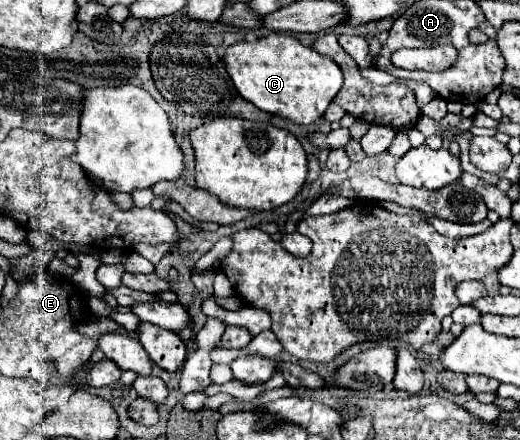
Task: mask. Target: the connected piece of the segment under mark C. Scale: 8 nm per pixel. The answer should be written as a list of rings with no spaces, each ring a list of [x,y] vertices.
[[[271,33],[257,41],[239,41],[225,49],[223,61],[243,99],[261,111],[291,119],[299,125],[311,125],[323,117],[327,105],[343,85],[343,73],[333,59],[319,55],[287,33]]]

